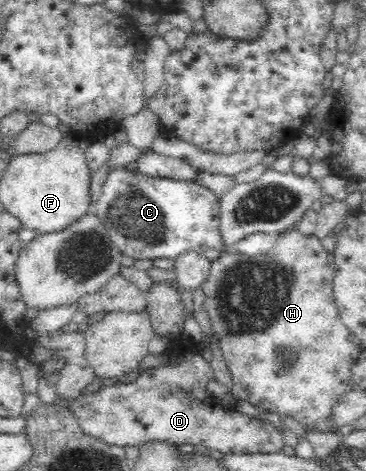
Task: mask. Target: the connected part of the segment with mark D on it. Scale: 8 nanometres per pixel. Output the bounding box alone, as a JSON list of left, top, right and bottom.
[69,335,284,455]

